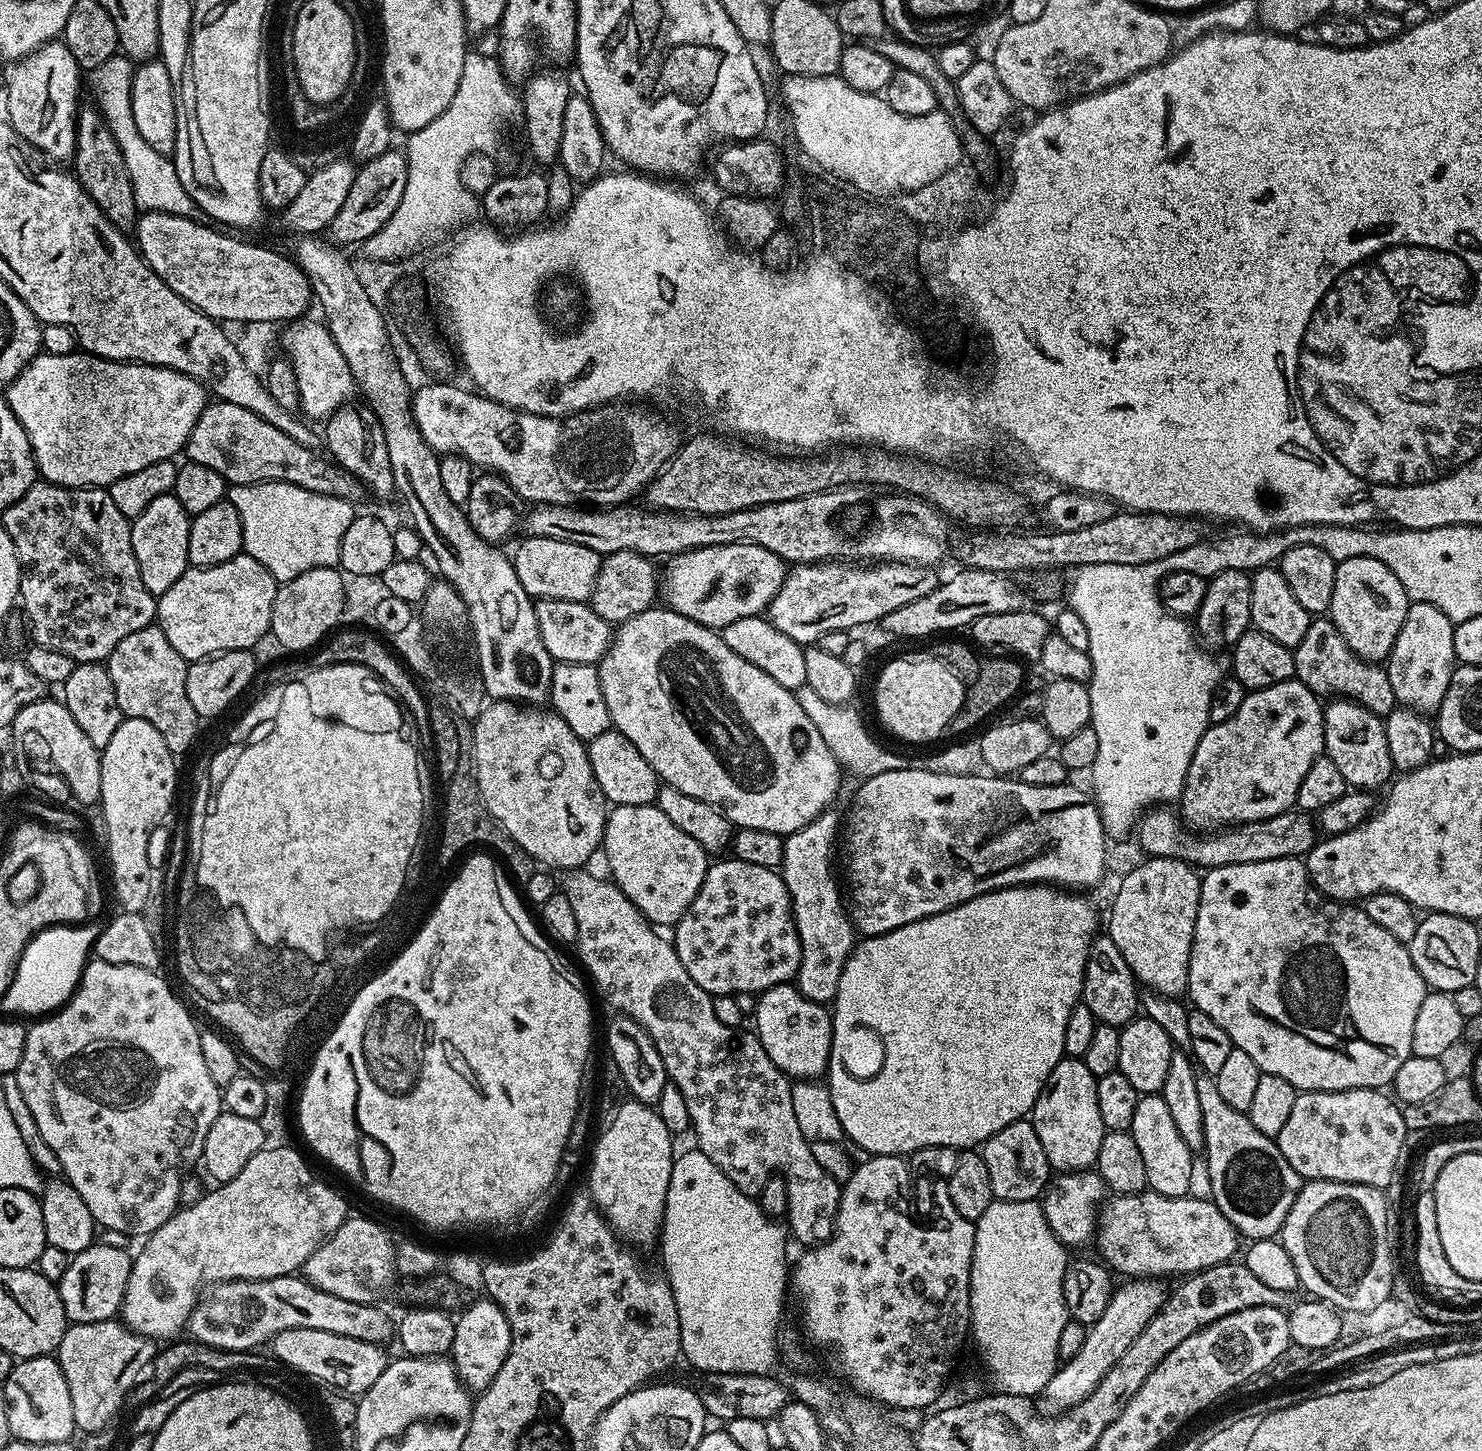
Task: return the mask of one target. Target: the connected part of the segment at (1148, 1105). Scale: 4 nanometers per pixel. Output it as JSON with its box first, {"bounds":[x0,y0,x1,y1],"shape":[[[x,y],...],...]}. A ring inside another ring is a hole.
{"bounds":[1131,1095,1194,1196],"shape":[[[1141,1095],[1138,1106],[1134,1106],[1134,1122],[1131,1134],[1138,1150],[1142,1154],[1142,1163],[1146,1166],[1148,1188],[1167,1196],[1187,1196],[1192,1188],[1192,1160],[1194,1153],[1182,1142],[1182,1134],[1174,1126],[1170,1109],[1166,1107],[1163,1095]]]}

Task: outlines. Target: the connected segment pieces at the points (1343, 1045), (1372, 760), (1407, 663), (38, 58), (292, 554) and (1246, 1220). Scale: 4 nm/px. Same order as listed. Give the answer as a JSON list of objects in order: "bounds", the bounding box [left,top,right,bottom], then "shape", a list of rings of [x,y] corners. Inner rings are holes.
[{"bounds":[1186,856,1429,1092],"shape":[[[1295,856],[1274,858],[1270,862],[1246,862],[1210,868],[1203,873],[1198,918],[1194,926],[1194,942],[1190,950],[1190,974],[1186,996],[1188,1000],[1192,999],[1190,1004],[1195,1011],[1206,1014],[1206,1018],[1214,1018],[1214,1022],[1218,1022],[1218,1026],[1226,1030],[1233,1048],[1246,1050],[1246,1054],[1254,1058],[1261,1072],[1286,1078],[1286,1082],[1290,1082],[1290,1086],[1294,1086],[1300,1092],[1348,1092],[1352,1088],[1383,1089],[1391,1085],[1394,1074],[1398,1074],[1398,1066],[1402,1066],[1402,1062],[1406,1062],[1406,1058],[1412,1055],[1414,1018],[1418,1018],[1422,998],[1426,998],[1429,991],[1422,974],[1418,974],[1410,958],[1408,946],[1398,942],[1394,934],[1382,930],[1382,926],[1370,922],[1363,907],[1352,902],[1333,900],[1319,892],[1308,876],[1308,865],[1303,859]]]},{"bounds":[1323,698,1394,789],"shape":[[[1347,698],[1329,699],[1323,705],[1323,710],[1324,750],[1338,765],[1338,770],[1342,773],[1342,778],[1346,778],[1349,789],[1383,789],[1394,776],[1390,746],[1386,746],[1383,719],[1366,710],[1366,706],[1362,706],[1358,701]]]},{"bounds":[1386,602,1458,714],"shape":[[[1426,602],[1409,603],[1406,622],[1402,622],[1402,630],[1398,630],[1386,667],[1397,705],[1425,714],[1439,712],[1450,678],[1458,667],[1454,654],[1454,626],[1450,618],[1446,618],[1438,606],[1430,606]]]},{"bounds":[4,39,82,162],"shape":[[[59,39],[51,40],[41,48],[35,48],[31,54],[15,61],[8,72],[8,89],[4,92],[4,104],[8,107],[6,119],[12,129],[26,142],[30,142],[53,162],[71,161],[76,154],[76,117],[80,100],[80,76],[82,70],[76,64],[74,54]]]},{"bounds":[226,482,354,581],"shape":[[[286,482],[233,484],[226,498],[242,518],[243,551],[262,562],[276,581],[293,580],[306,570],[339,565],[342,534],[346,534],[354,515],[353,501],[316,494]]]},{"bounds":[1197,1074,1302,1241],"shape":[[[1208,1074],[1197,1075],[1198,1103],[1202,1106],[1202,1130],[1204,1131],[1203,1155],[1208,1155],[1208,1184],[1212,1187],[1210,1199],[1212,1203],[1226,1214],[1226,1218],[1234,1225],[1241,1237],[1249,1241],[1270,1240],[1279,1233],[1286,1222],[1286,1214],[1290,1214],[1290,1206],[1294,1206],[1294,1198],[1298,1198],[1302,1187],[1302,1178],[1282,1158],[1282,1150],[1271,1136],[1263,1136],[1250,1122],[1247,1112],[1234,1110],[1234,1106],[1226,1106],[1222,1094],[1218,1094],[1215,1079]]]}]

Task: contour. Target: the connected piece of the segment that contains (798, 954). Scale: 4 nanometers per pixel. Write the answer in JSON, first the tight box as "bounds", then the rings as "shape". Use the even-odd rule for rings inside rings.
{"bounds":[674,858,802,997],"shape":[[[735,858],[727,859],[720,860],[717,864],[716,861],[709,863],[708,873],[698,890],[698,894],[694,898],[694,902],[690,902],[686,914],[682,914],[682,918],[674,925],[674,932],[676,932],[676,936],[674,935],[676,953],[678,954],[678,958],[682,958],[682,966],[686,966],[686,974],[690,974],[690,978],[694,978],[694,982],[698,982],[698,986],[702,986],[702,990],[707,992],[711,997],[736,996],[741,992],[759,994],[779,984],[793,983],[802,962],[802,946],[798,938],[796,920],[792,917],[792,896],[784,885],[784,877],[775,868],[750,866],[750,862],[742,862]]]}

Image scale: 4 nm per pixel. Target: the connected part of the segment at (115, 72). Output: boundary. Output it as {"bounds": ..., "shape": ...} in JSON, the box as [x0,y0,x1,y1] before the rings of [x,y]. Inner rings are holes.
{"bounds":[91,54,197,216],"shape":[[[123,54],[106,58],[102,66],[91,69],[92,96],[100,117],[110,126],[118,150],[122,150],[122,162],[126,162],[126,174],[130,174],[130,186],[134,186],[134,198],[137,209],[144,212],[165,212],[179,216],[197,215],[196,203],[186,194],[182,178],[178,178],[175,163],[169,157],[158,154],[154,146],[148,145],[138,134],[138,125],[134,123],[134,110],[130,110],[130,86],[132,85],[133,61]]]}

